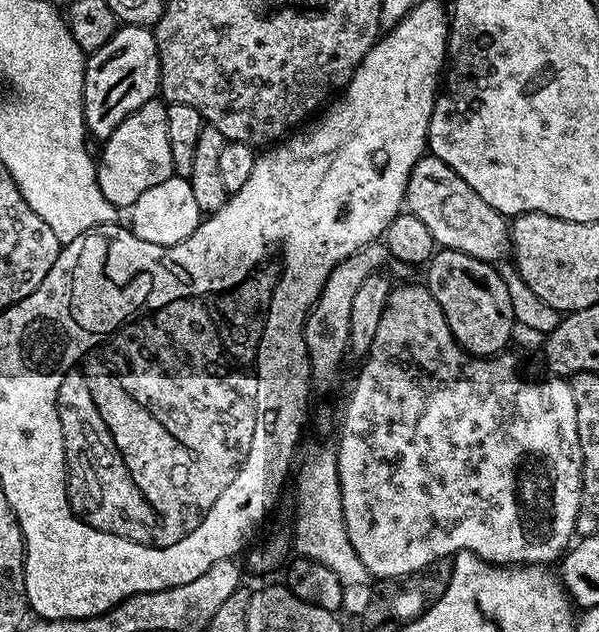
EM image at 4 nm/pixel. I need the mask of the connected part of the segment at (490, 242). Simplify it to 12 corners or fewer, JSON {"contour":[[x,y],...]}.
{"contour":[[423,154],[404,207],[439,248],[495,265],[507,216],[444,161]]}

